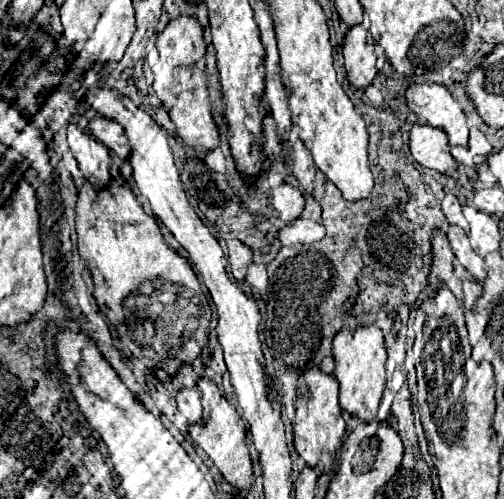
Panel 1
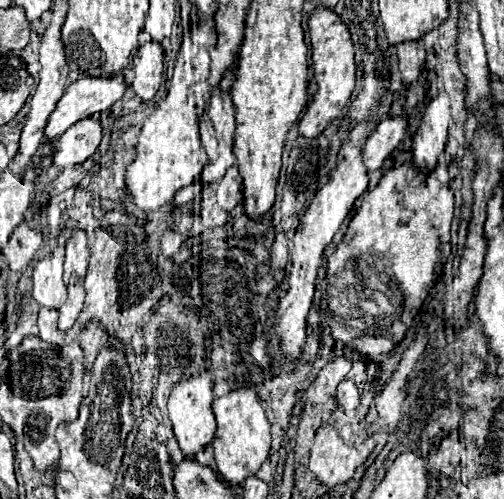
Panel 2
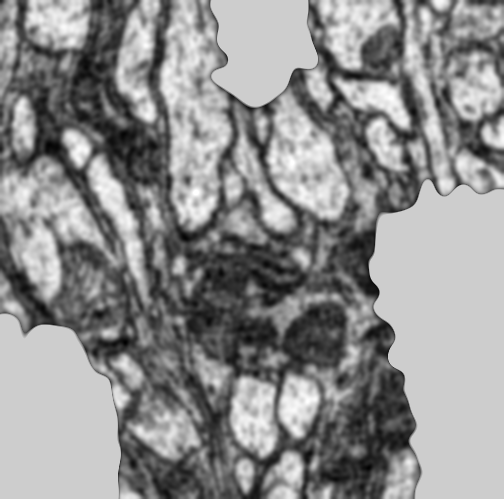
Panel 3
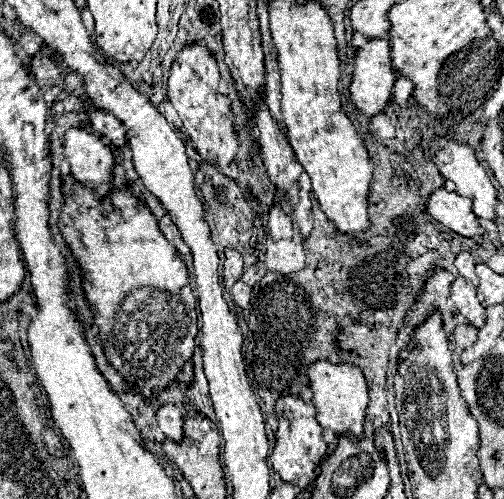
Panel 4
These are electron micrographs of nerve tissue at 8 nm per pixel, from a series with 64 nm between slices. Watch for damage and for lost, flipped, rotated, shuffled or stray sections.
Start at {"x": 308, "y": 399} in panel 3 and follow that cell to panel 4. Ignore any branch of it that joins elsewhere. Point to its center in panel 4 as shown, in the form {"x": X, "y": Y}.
{"x": 338, "y": 390}

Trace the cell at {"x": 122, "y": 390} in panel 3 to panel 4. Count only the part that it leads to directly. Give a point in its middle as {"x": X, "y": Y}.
{"x": 168, "y": 419}

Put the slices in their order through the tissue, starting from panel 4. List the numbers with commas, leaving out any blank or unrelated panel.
4, 1, 2, 3

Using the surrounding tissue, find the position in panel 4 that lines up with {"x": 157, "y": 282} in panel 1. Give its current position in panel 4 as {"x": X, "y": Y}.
{"x": 150, "y": 281}

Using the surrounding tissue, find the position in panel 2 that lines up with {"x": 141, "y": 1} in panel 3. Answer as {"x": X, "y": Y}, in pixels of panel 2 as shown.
{"x": 329, "y": 11}

